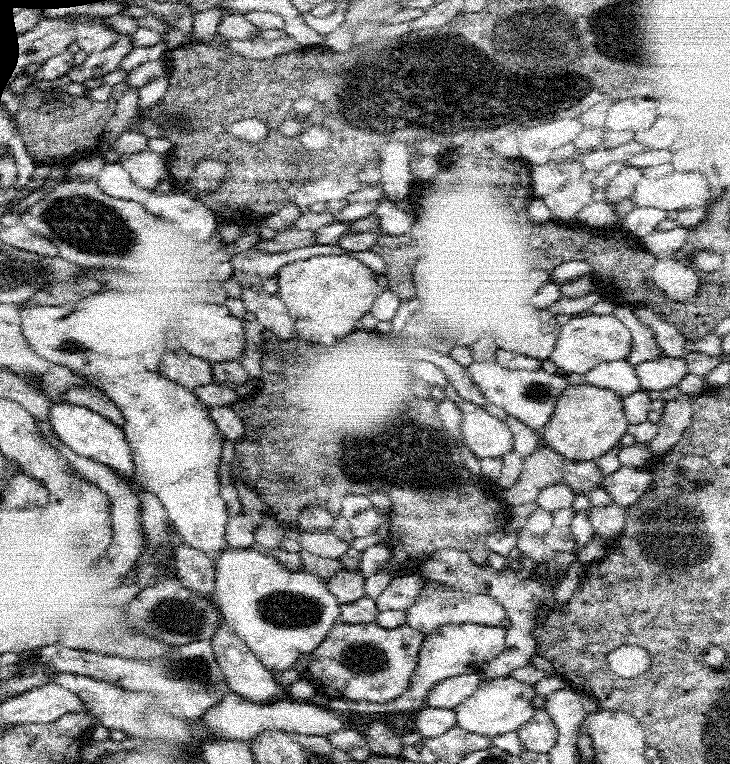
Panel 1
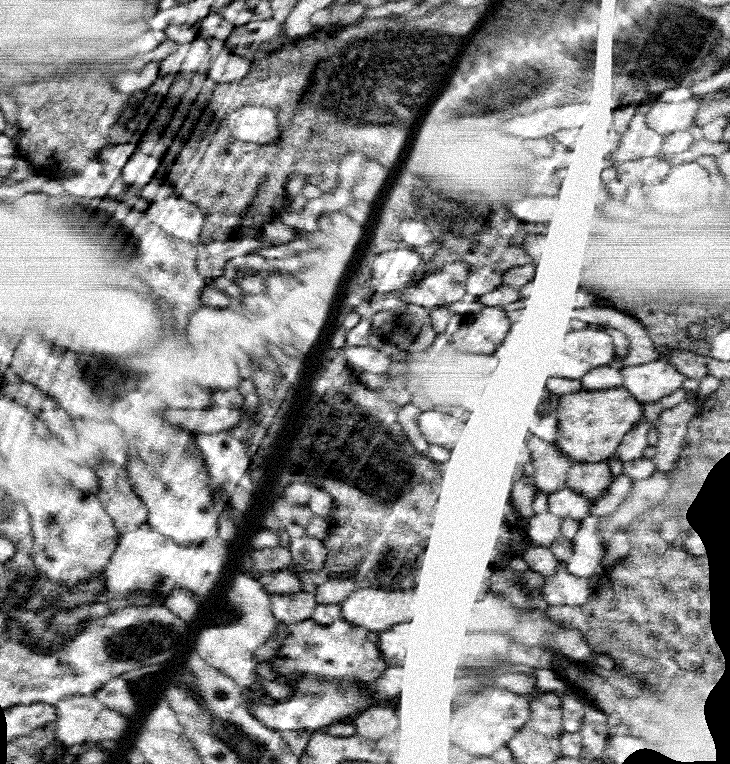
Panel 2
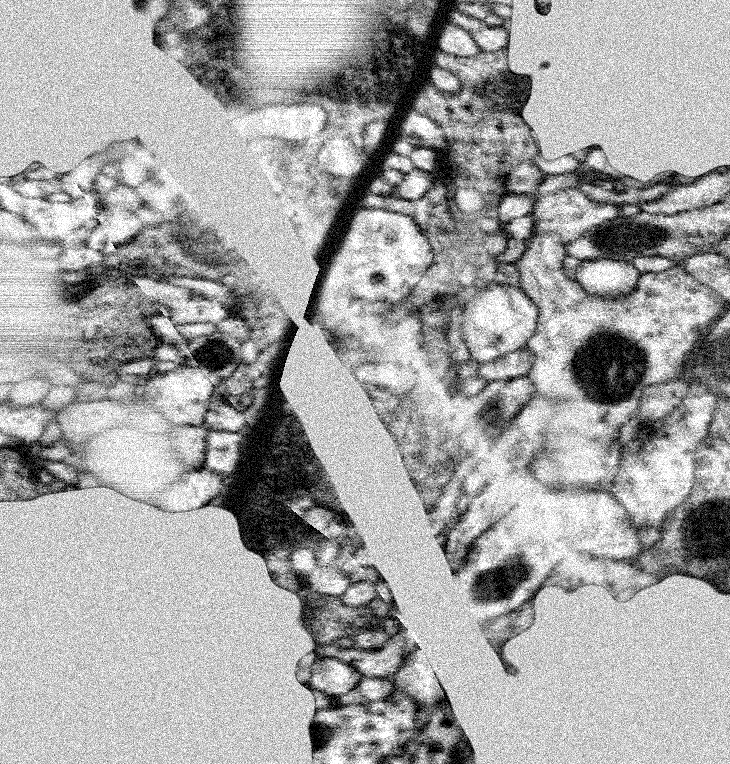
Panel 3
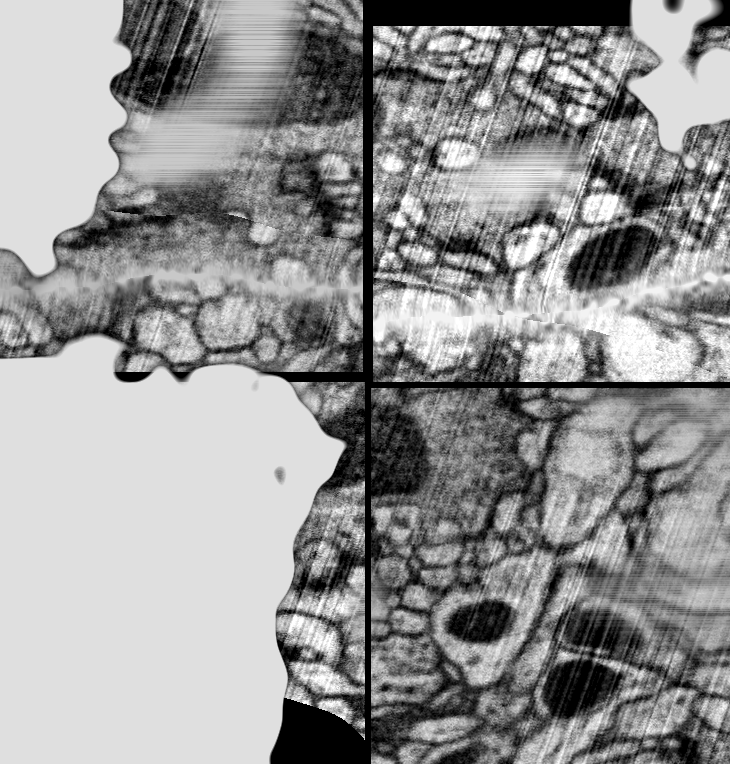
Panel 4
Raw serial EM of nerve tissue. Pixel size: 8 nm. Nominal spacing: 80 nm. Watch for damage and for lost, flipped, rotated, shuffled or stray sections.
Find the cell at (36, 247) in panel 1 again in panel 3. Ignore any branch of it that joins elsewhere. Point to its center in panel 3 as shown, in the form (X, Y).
(707, 190)

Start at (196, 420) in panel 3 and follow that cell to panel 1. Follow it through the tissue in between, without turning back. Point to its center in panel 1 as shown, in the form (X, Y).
(589, 340)

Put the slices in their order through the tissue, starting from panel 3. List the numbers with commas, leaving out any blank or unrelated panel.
3, 2, 4, 1

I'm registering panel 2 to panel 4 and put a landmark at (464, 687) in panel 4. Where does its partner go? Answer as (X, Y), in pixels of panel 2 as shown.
(243, 671)

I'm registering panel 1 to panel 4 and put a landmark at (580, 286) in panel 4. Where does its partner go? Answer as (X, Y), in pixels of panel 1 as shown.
(129, 260)

